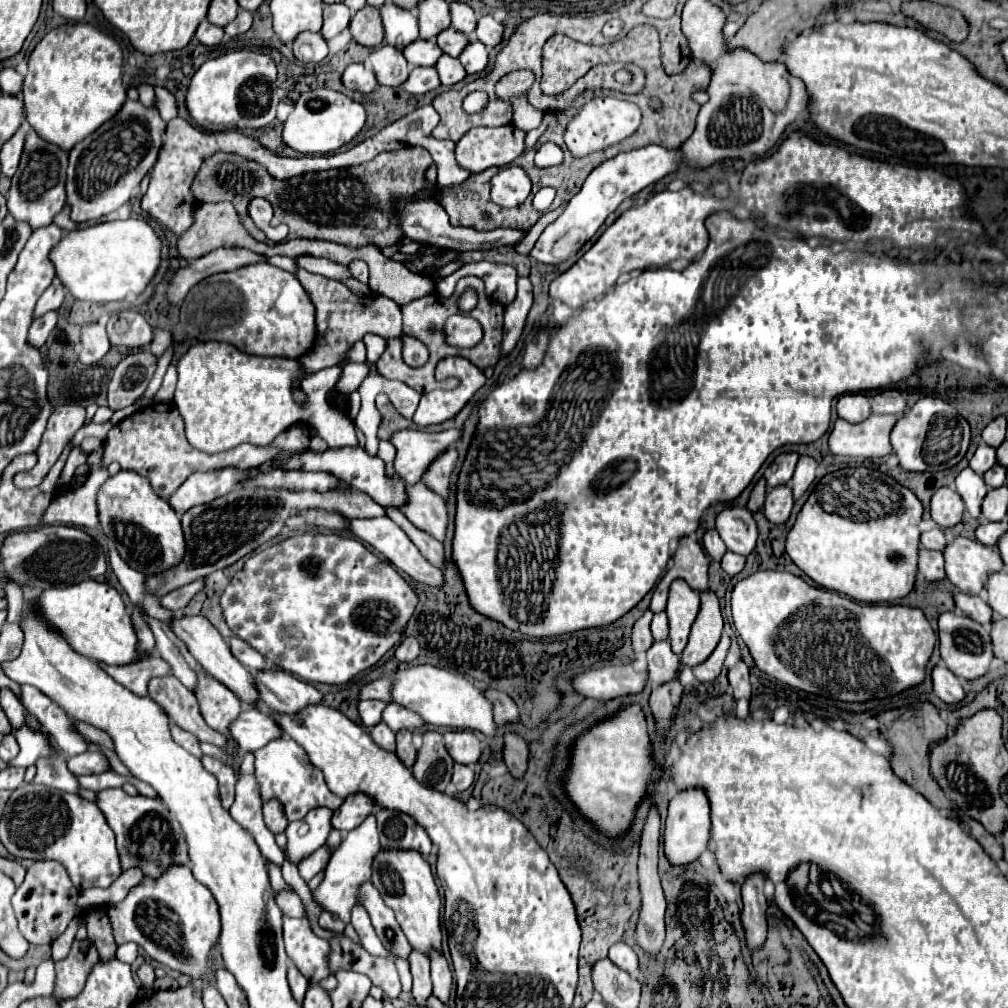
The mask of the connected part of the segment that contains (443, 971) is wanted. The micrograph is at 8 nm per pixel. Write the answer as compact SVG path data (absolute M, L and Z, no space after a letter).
M432 953L432 981L434 981L434 997L438 997L442 1003L448 1003L450 991L452 991L452 971L446 963L446 957L442 953Z

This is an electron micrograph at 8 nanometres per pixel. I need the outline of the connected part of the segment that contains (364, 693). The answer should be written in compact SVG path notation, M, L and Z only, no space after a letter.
M376 679L362 687L360 699L382 699L386 703L392 701L392 681L390 679Z

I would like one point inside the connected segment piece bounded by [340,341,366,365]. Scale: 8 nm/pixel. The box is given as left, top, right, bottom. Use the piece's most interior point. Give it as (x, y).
(358, 354)

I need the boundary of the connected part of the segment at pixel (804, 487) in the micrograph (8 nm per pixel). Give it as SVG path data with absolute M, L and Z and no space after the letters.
M802 455L802 457L798 459L794 477L792 477L792 481L788 483L790 489L792 489L792 493L794 493L794 499L796 499L796 501L808 491L808 487L810 487L812 481L814 481L814 477L816 477L816 461L814 461L812 457Z

